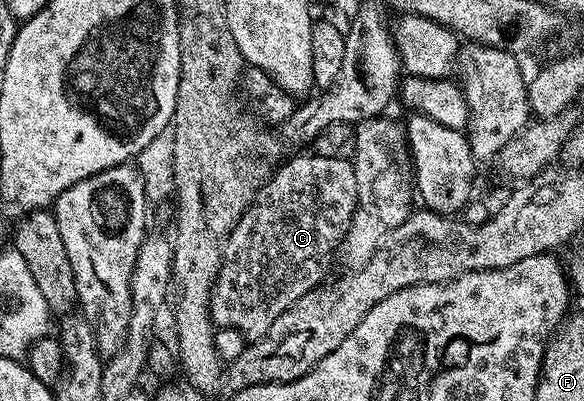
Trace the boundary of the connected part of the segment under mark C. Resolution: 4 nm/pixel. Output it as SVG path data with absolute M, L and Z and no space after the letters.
M297 153L294 155L297 155L294 157L294 159L289 159L286 161L285 164L282 165L281 168L274 170L272 172L271 178L268 180L267 186L258 194L256 200L254 203L246 209L246 211L243 213L243 217L238 221L235 226L233 226L233 232L230 233L230 235L224 240L223 243L223 258L221 260L221 268L219 269L219 273L217 274L217 282L213 284L213 294L209 297L209 315L213 318L214 324L218 328L224 328L224 327L230 327L233 330L238 330L239 333L241 333L243 336L245 336L246 340L252 341L255 339L261 339L265 336L267 333L267 329L271 329L271 325L275 320L280 317L284 311L292 305L295 301L299 301L302 299L307 292L314 290L318 286L319 280L317 278L320 277L321 274L325 271L325 262L328 261L329 258L333 255L333 250L340 248L342 246L342 239L345 236L345 233L349 227L350 221L352 221L352 215L355 213L357 209L357 193L356 193L356 181L355 181L355 169L353 168L352 162L347 159L336 159L335 157L323 157L322 155L318 155L316 153L308 153L309 155L299 155L303 153Z

